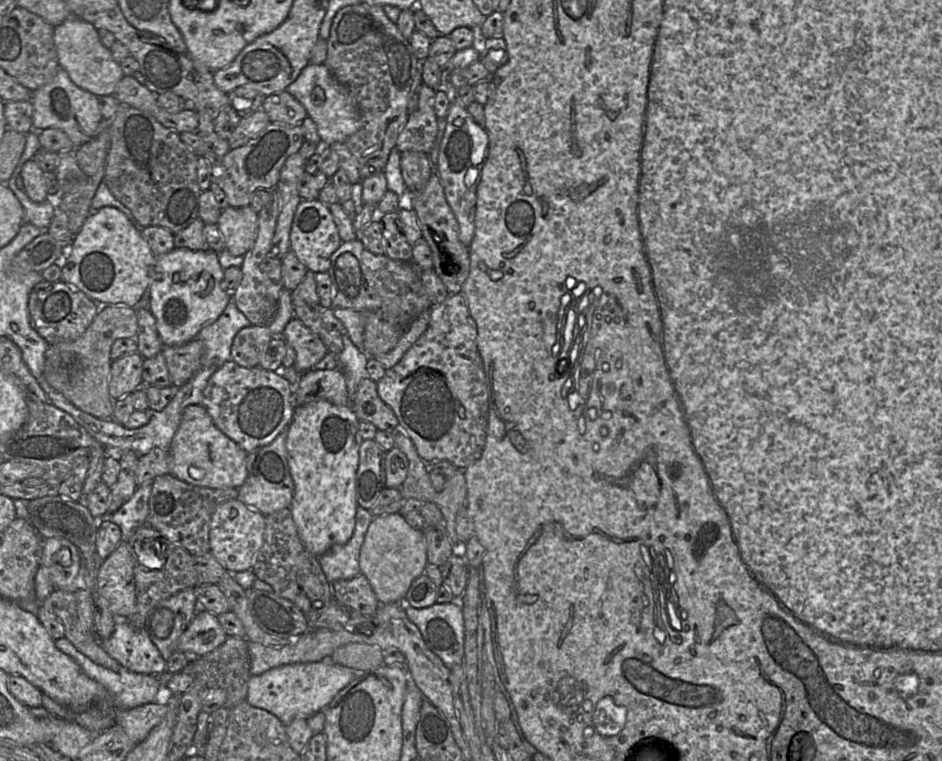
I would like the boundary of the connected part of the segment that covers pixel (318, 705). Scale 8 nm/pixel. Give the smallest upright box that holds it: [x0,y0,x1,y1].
[246,660,368,726]

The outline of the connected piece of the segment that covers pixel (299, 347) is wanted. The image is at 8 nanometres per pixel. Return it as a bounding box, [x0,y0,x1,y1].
[281,317,328,374]

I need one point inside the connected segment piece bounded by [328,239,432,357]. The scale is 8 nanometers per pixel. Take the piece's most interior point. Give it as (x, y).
(389, 293)

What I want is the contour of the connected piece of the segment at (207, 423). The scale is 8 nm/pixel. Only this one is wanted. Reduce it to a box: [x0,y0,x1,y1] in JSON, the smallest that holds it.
[170,405,247,488]

